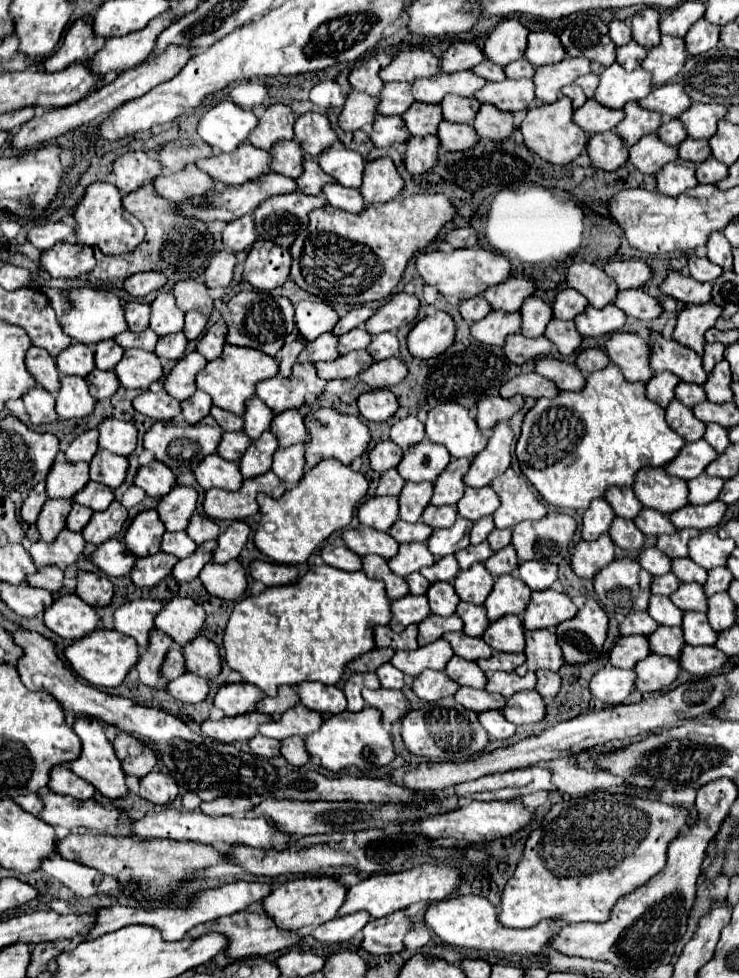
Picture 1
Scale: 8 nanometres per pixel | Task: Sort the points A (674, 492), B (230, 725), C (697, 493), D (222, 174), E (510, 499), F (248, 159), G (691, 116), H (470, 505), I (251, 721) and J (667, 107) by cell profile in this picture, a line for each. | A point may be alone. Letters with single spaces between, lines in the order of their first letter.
A
B I
C
D F
E
G
H
J

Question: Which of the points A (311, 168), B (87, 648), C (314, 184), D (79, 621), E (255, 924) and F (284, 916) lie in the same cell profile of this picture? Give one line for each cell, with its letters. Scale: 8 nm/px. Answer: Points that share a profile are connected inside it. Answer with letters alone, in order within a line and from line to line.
A C
B
D
E
F

